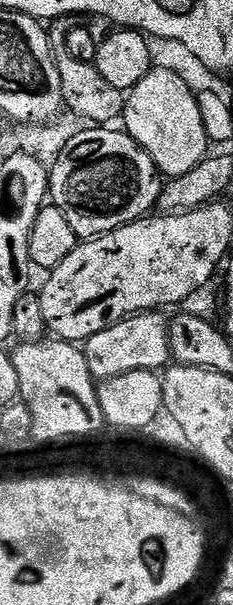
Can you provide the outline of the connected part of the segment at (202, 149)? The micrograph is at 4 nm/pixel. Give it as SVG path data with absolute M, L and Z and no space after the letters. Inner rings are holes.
M155 66L149 71L147 78L143 78L143 82L129 89L124 100L124 131L128 132L129 137L149 155L151 162L155 162L162 177L172 178L187 174L187 170L195 170L195 166L199 166L199 162L203 162L205 157L210 155L211 141L207 130L203 130L203 114L199 114L197 92L189 89L188 82L179 73Z

